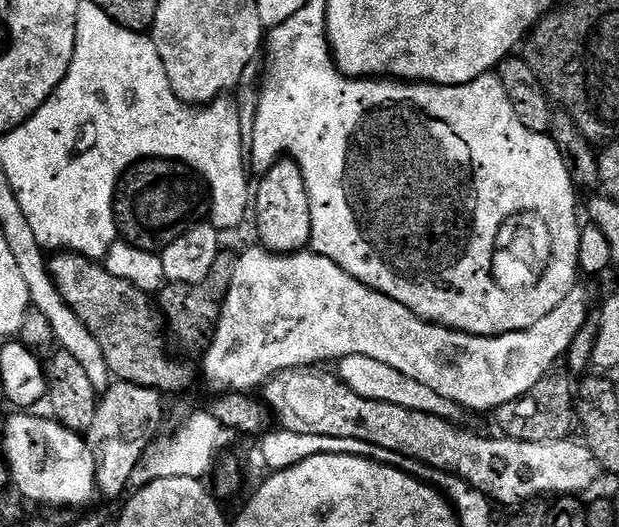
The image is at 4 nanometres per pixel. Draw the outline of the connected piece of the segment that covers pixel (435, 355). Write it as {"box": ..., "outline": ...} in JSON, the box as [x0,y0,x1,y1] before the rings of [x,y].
{"box":[202,244,592,412],"outline":[[[253,244],[244,255],[241,253],[236,259],[234,280],[230,280],[230,288],[226,292],[226,300],[224,301],[224,307],[216,325],[216,331],[212,337],[212,343],[209,344],[208,349],[203,351],[202,354],[202,358],[204,358],[202,378],[203,381],[204,378],[208,381],[209,388],[216,390],[215,392],[252,392],[255,391],[255,386],[256,389],[263,387],[264,383],[283,370],[293,370],[299,366],[328,364],[331,358],[339,360],[346,356],[370,356],[370,360],[379,360],[380,363],[396,369],[397,372],[403,372],[405,376],[411,376],[413,380],[419,380],[422,384],[426,384],[426,388],[431,388],[433,392],[438,392],[438,396],[442,396],[446,400],[458,404],[465,411],[488,410],[488,412],[494,412],[502,404],[517,402],[520,398],[527,398],[533,393],[532,389],[551,372],[552,365],[559,358],[561,361],[567,355],[574,336],[578,336],[578,332],[583,326],[589,325],[590,318],[588,318],[588,313],[591,310],[592,294],[584,287],[584,284],[578,284],[569,292],[566,300],[562,300],[562,304],[558,304],[558,308],[554,308],[554,312],[549,312],[547,316],[542,316],[542,320],[538,320],[538,324],[530,324],[530,328],[526,328],[525,330],[510,332],[509,334],[499,334],[499,336],[474,336],[473,334],[466,334],[461,330],[451,330],[445,326],[438,326],[435,322],[428,322],[424,318],[419,318],[414,312],[410,312],[410,308],[406,308],[406,304],[402,304],[382,292],[372,290],[354,276],[350,276],[338,264],[334,264],[334,260],[330,260],[326,256],[315,252],[271,254],[263,246]]]}

